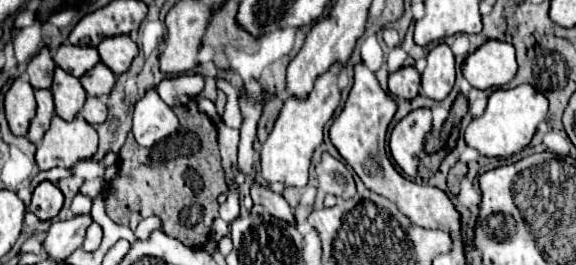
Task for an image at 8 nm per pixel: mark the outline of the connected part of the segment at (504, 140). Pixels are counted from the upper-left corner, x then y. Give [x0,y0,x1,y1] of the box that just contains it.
[465,85,547,157]

